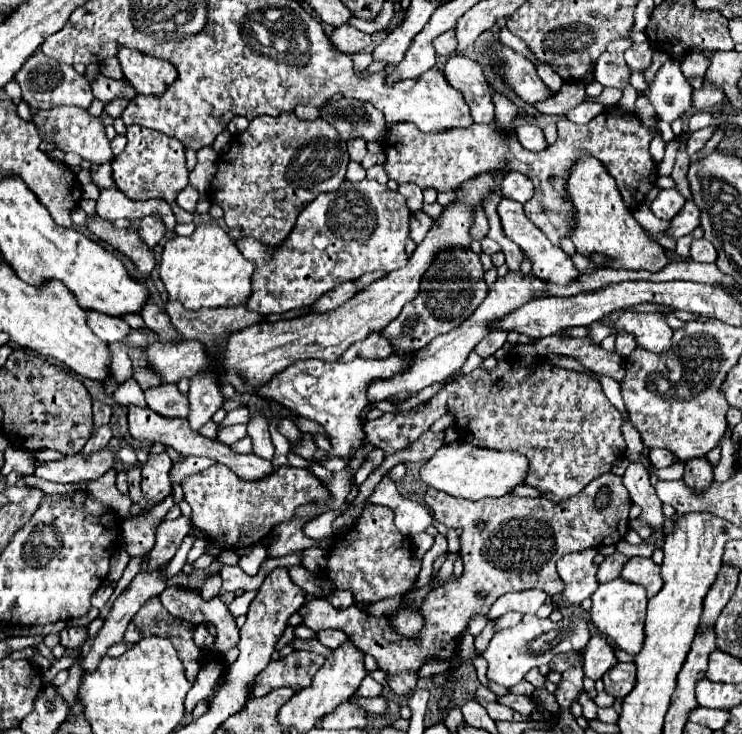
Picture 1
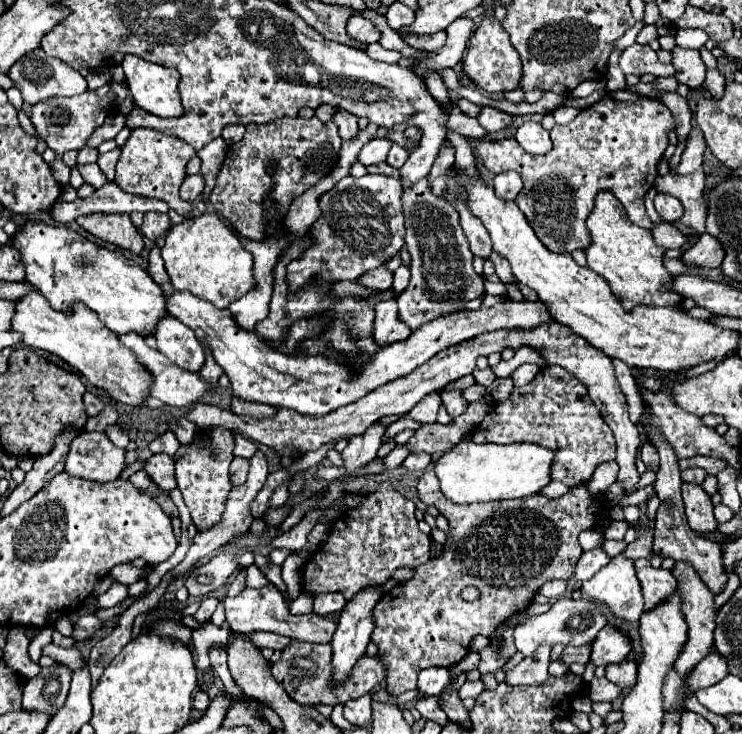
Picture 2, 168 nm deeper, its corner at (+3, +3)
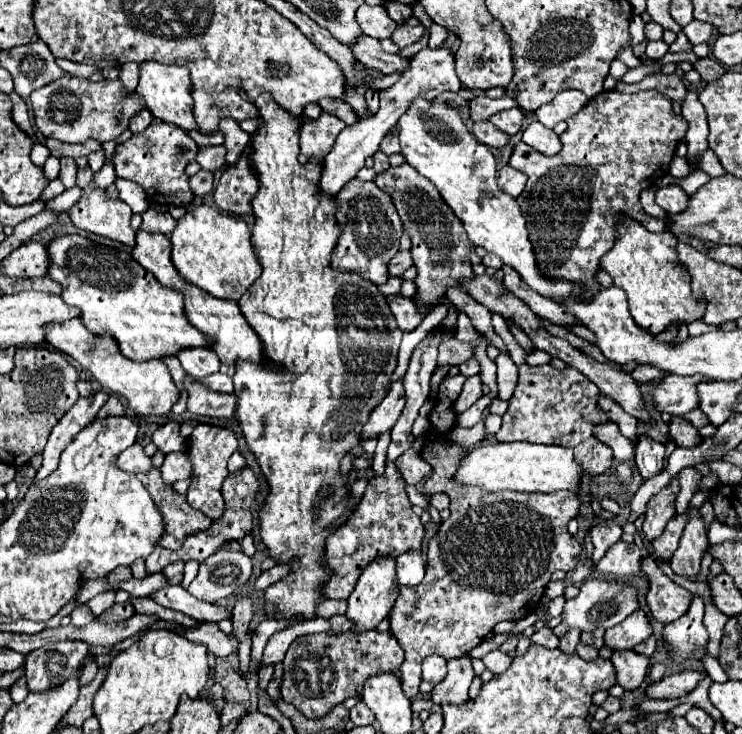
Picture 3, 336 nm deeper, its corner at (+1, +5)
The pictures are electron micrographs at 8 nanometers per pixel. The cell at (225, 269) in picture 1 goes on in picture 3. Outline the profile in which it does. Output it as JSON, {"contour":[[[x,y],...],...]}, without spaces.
{"contour":[[[206,204],[188,208],[170,234],[170,242],[172,264],[178,274],[214,298],[238,302],[240,296],[248,292],[248,286],[252,286],[260,276],[260,264],[250,242],[250,230],[240,216],[220,212]]]}

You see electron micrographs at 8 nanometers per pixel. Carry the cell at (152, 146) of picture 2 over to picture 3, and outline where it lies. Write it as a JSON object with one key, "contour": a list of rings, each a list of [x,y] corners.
{"contour":[[[154,122],[144,132],[138,132],[128,142],[116,146],[114,168],[118,178],[126,178],[140,184],[154,204],[190,206],[194,194],[188,188],[188,176],[184,168],[196,158],[196,154],[198,144],[184,130],[166,122]]]}

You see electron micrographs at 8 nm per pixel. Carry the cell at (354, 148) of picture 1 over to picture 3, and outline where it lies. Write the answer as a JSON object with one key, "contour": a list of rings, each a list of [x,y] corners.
{"contour":[[[322,98],[318,102],[322,106],[324,112],[328,114],[334,114],[336,118],[340,118],[342,122],[346,122],[348,126],[350,124],[356,124],[360,120],[360,116],[354,112],[354,108],[348,104],[348,102],[342,102],[342,100],[330,100],[330,98]]]}

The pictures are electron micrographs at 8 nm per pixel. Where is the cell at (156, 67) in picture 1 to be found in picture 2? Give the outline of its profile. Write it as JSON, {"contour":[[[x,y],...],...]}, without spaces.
{"contour":[[[126,56],[122,62],[122,68],[126,72],[126,84],[130,88],[130,94],[142,110],[160,118],[178,118],[184,114],[180,92],[178,92],[178,80],[180,80],[178,70],[146,62],[138,56]]]}

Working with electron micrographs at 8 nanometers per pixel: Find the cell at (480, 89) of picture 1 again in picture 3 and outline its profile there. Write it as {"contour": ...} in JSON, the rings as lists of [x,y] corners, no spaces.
{"contour":[[[516,106],[516,108],[504,110],[504,112],[496,112],[496,114],[490,118],[490,122],[492,122],[498,130],[502,130],[502,132],[516,134],[516,132],[520,130],[520,126],[522,126],[524,116],[526,116],[526,112]]]}

